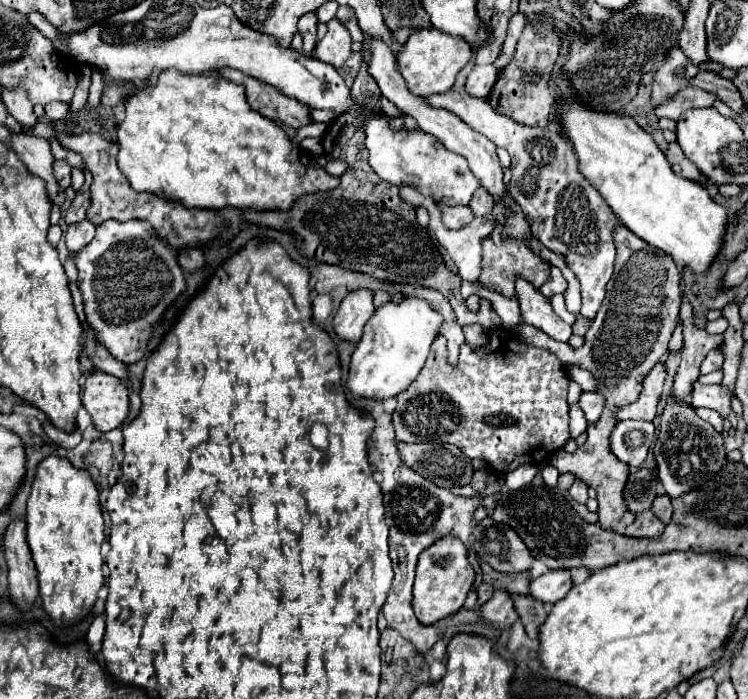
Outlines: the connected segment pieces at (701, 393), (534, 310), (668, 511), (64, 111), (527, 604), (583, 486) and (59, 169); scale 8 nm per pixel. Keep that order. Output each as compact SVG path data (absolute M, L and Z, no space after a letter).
M699 381L693 383L693 393L691 393L691 405L693 407L711 407L715 409L723 419L729 417L731 413L731 399L729 393L721 385L701 385Z
M515 277L515 293L517 293L517 301L519 301L519 309L521 309L521 317L525 323L537 327L539 331L547 333L549 337L557 339L557 341L569 341L571 337L571 325L563 323L549 299L545 299L539 289L535 289L527 279L523 277Z
M657 495L651 509L653 509L653 513L655 513L665 525L671 521L673 507L671 507L671 497L669 497L669 495Z
M51 102L45 107L45 114L51 121L60 120L70 115L69 104L63 102Z
M511 595L513 599L513 605L515 605L515 611L525 627L525 633L531 637L531 639L537 639L537 629L539 625L545 621L547 617L547 611L545 611L545 605L535 601L533 597L529 595Z
M575 479L575 483L571 485L571 489L569 489L569 493L571 493L571 497L577 501L577 503L587 503L587 483L585 481L581 481L581 479Z
M59 159L59 161L55 161L53 167L55 167L55 177L57 177L59 185L63 189L67 189L71 185L71 165L65 159Z

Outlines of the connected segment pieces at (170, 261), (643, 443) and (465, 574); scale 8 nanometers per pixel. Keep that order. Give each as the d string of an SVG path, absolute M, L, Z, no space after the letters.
M105 221L97 227L93 241L75 257L79 269L79 287L85 299L87 321L95 333L99 345L103 345L115 359L127 365L141 361L143 351L153 335L153 329L161 323L163 313L175 303L175 299L185 291L183 269L177 263L177 251L169 247L147 221Z
M619 421L609 437L611 453L629 467L641 467L655 441L655 427L649 421Z
M447 535L435 541L429 549L425 549L419 555L419 563L417 563L417 575L413 585L413 611L417 619L423 625L433 625L457 613L463 607L467 593L473 587L473 579L475 579L475 571L467 561L467 549L461 543L461 539Z

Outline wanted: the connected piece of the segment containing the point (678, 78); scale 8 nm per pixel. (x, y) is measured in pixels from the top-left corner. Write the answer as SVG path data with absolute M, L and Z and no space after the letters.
M675 45L665 55L665 63L657 69L653 77L653 105L657 107L665 97L673 97L679 89L689 85L689 79L697 75L697 67L683 55L683 51Z

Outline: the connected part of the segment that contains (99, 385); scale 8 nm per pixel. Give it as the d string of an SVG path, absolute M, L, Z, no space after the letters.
M95 371L87 375L83 389L83 405L91 413L97 431L107 433L119 427L129 413L129 391L121 379Z

